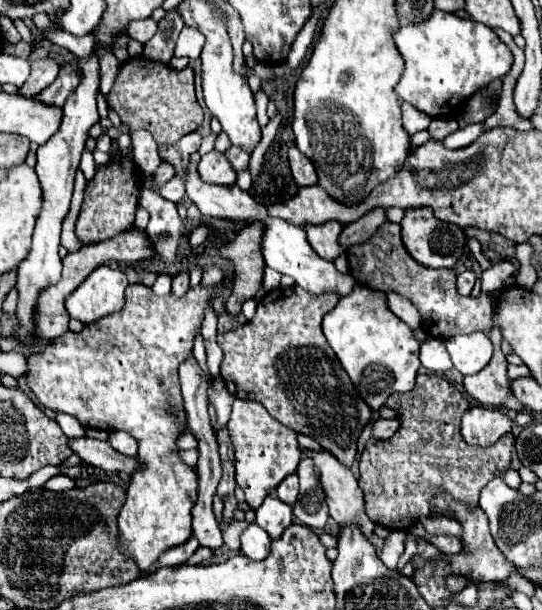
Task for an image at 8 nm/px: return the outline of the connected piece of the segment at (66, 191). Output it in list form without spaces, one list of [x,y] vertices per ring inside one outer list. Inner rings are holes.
[[[92,55],[92,59],[82,61],[80,67],[82,67],[84,79],[76,87],[76,91],[68,97],[68,101],[62,109],[64,117],[62,117],[60,129],[44,145],[38,147],[36,173],[38,173],[40,187],[42,187],[42,209],[40,209],[36,229],[32,235],[32,249],[30,249],[28,257],[18,265],[18,283],[16,283],[18,293],[20,293],[16,313],[18,313],[20,325],[22,325],[20,331],[16,333],[16,339],[20,339],[22,343],[30,343],[30,339],[32,339],[30,331],[32,331],[32,311],[36,305],[36,295],[60,279],[60,273],[62,273],[62,261],[58,255],[60,227],[62,227],[62,221],[70,209],[70,199],[72,199],[72,189],[74,189],[74,173],[78,169],[80,155],[82,155],[86,139],[88,139],[88,131],[100,119],[98,109],[96,109],[96,91],[100,85],[98,57]]]

